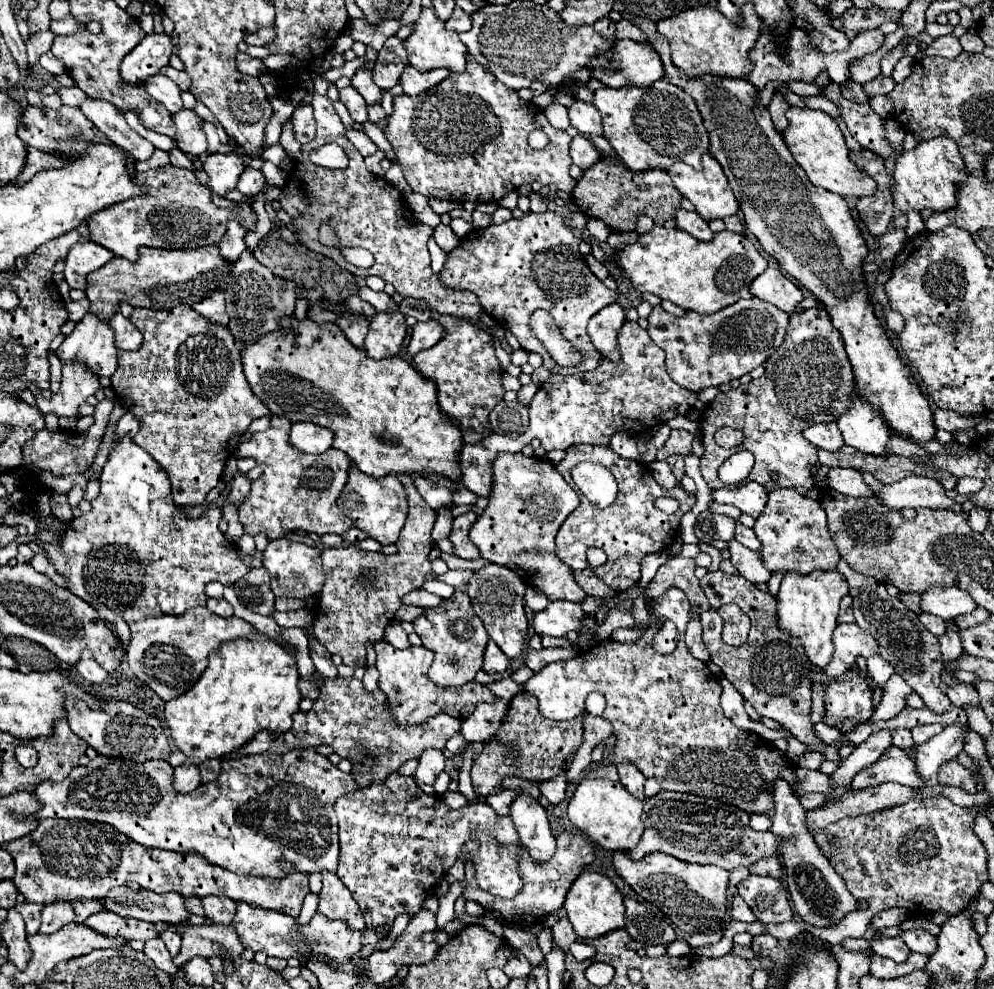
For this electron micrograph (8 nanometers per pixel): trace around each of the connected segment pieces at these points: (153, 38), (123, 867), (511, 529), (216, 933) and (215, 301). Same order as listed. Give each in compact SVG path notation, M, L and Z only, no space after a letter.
M165 33L145 35L145 39L121 63L123 81L129 85L139 85L147 77L159 73L161 67L169 65L171 47L171 39Z
M43 819L35 831L1 845L1 849L9 851L15 859L17 871L13 883L19 893L23 893L27 901L39 905L55 901L75 903L85 899L101 901L113 887L137 883L139 887L155 893L175 891L185 897L223 895L233 901L245 901L253 907L283 911L297 917L303 899L309 893L309 875L289 863L283 865L289 871L283 879L237 875L203 861L203 857L183 857L181 853L167 849L143 847L107 823L85 819Z
M497 453L491 469L493 469L493 485L491 485L489 505L487 505L485 513L481 517L477 517L475 525L469 531L469 539L477 545L477 549L481 551L481 557L491 563L509 567L517 575L521 573L521 579L527 585L541 589L549 597L549 601L559 601L559 599L567 599L567 601L575 601L575 603L583 601L585 591L575 583L573 571L567 569L567 565L563 565L563 561L559 561L553 553L557 529L561 527L565 517L571 511L575 511L575 507L579 505L577 493L571 489L571 485L567 485L563 475L547 459L525 457L523 453Z
M187 920L177 923L176 927L183 939L179 955L173 957L173 965L177 967L181 967L187 959L195 955L201 957L227 955L235 959L243 953L243 945L233 925L191 925Z
M217 291L211 297L203 299L199 305L193 305L193 309L197 313L201 313L203 317L207 317L209 321L215 321L219 325L227 325L229 323L229 315L225 311L225 299L223 299L221 291Z

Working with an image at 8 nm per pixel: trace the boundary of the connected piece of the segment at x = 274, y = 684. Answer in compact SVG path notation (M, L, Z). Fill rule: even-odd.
M253 631L251 637L239 637L229 643L221 643L217 651L209 655L209 665L197 683L183 693L183 697L165 703L165 721L169 725L171 737L177 747L193 761L201 763L207 757L223 757L233 749L247 743L255 731L271 729L275 733L285 733L293 725L293 713L299 709L299 671L297 671L297 649L287 643L277 643L261 631Z

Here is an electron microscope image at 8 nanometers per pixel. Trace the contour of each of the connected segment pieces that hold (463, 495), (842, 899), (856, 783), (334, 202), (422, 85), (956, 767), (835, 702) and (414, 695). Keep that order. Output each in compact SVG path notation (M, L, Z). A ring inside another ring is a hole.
M465 487L453 493L453 503L455 505L474 505L478 496Z
M775 779L773 787L773 803L775 803L775 815L773 815L773 827L771 831L785 839L783 843L783 867L787 875L787 889L791 903L799 917L817 927L831 927L837 925L847 913L859 909L859 901L849 893L843 877L835 873L829 859L819 851L813 835L807 829L805 823L805 809L799 801L799 797L793 793L789 783L785 779Z
M893 745L883 755L883 759L879 759L879 763L857 773L850 786L853 791L863 791L867 787L877 787L887 781L895 781L909 787L921 787L925 783L925 777L915 771L913 759L909 759L899 747Z
M313 95L311 99L311 107L315 111L315 121L317 121L317 135L311 143L303 145L303 157L297 161L297 169L293 169L287 177L287 183L285 183L285 189L281 193L281 205L283 209L293 217L295 221L295 227L297 227L297 235L299 235L299 241L309 247L311 251L315 253L321 253L325 257L331 257L341 269L347 269L349 273L353 275L377 275L381 277L383 281L391 283L395 287L395 291L401 295L401 297L415 297L415 299L423 299L431 309L439 311L439 313L447 313L447 315L453 315L457 319L467 319L471 321L473 325L483 325L481 321L481 313L483 313L483 307L479 305L479 299L473 295L473 293L447 293L447 289L441 289L439 285L439 279L437 275L431 271L430 266L430 254L427 251L427 241L434 233L434 229L423 223L411 223L411 211L407 207L407 201L405 197L393 187L389 185L385 179L381 177L375 177L363 163L363 155L353 147L353 143L345 137L345 125L341 123L339 115L335 113L333 109L333 103L329 97L321 97L321 95ZM325 143L337 143L343 147L343 151L347 153L349 157L349 165L345 169L327 169L327 167L319 167L315 163L311 163L309 159L309 151L325 145ZM369 191L383 191L383 201L385 203L375 203L375 209L369 209L367 205L367 197L369 197ZM321 223L329 223L335 233L337 233L337 239L339 239L339 247L327 247L319 241L319 225ZM341 247L363 247L367 251L373 253L375 257L375 263L369 267L369 269L361 269L361 267L355 267L351 265L343 253L341 253Z
M409 65L409 67L403 71L401 87L403 87L405 95L415 97L415 95L421 95L423 91L439 85L445 77L447 77L447 73L443 73L443 69L437 69L437 71L433 71L433 73L419 73L415 67Z
M951 759L951 761L947 761L947 763L943 763L939 767L939 783L955 785L955 787L961 787L961 789L965 789L969 793L977 791L977 783L975 783L975 777L973 777L971 769L963 767L955 759Z
M847 671L835 683L827 683L825 723L837 725L843 719L865 723L875 711L873 695L859 671Z
M385 639L375 643L375 651L377 651L377 669L379 669L379 691L385 693L387 697L387 709L391 711L391 715L395 717L397 725L423 725L427 719L439 715L441 711L457 717L457 719L467 719L475 705L479 701L493 701L495 695L473 683L467 683L463 687L439 687L435 685L429 677L427 671L435 659L435 653L427 647L409 647L409 649L395 649L393 645L389 645Z

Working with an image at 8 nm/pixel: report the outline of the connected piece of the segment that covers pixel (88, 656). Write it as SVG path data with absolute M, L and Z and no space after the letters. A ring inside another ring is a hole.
M83 651L81 661L75 667L77 667L79 675L91 683L101 683L107 677L107 671L93 659L93 653L89 653L89 651Z

